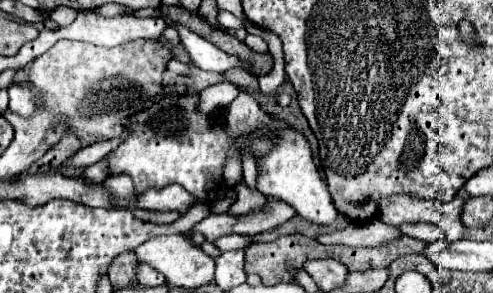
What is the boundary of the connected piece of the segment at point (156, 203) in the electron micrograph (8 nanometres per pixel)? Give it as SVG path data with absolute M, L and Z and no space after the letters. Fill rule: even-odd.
M166 186L164 190L148 190L148 194L136 196L136 206L146 210L178 210L184 214L192 206L192 196L180 186Z

